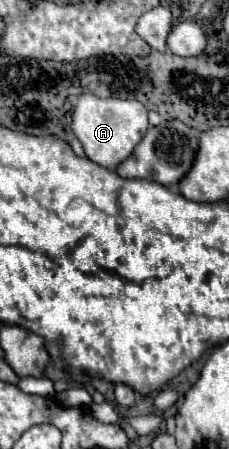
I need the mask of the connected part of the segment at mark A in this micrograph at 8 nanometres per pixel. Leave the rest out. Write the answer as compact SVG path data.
M95 94L79 96L71 122L71 130L77 136L77 140L83 144L87 158L111 170L131 156L133 148L141 142L147 128L149 128L147 108L141 102L121 100L121 98L99 98Z

